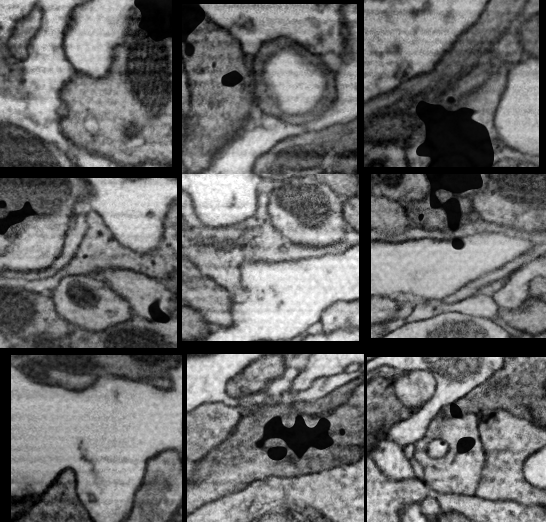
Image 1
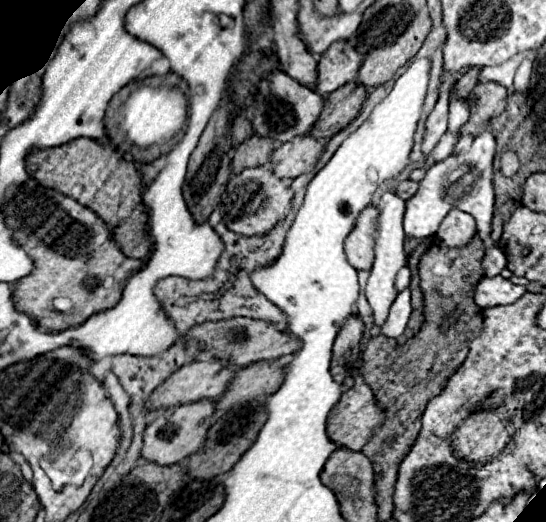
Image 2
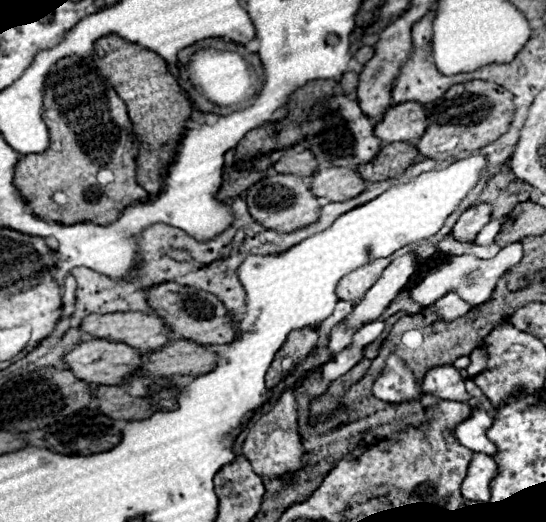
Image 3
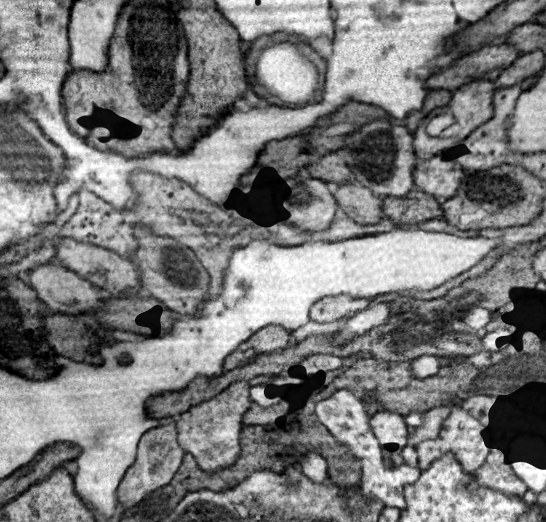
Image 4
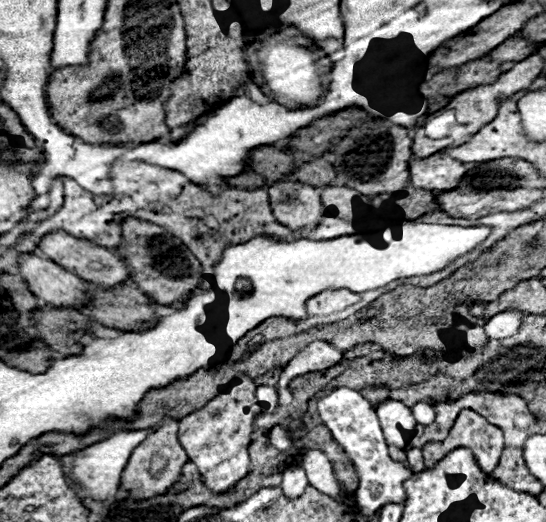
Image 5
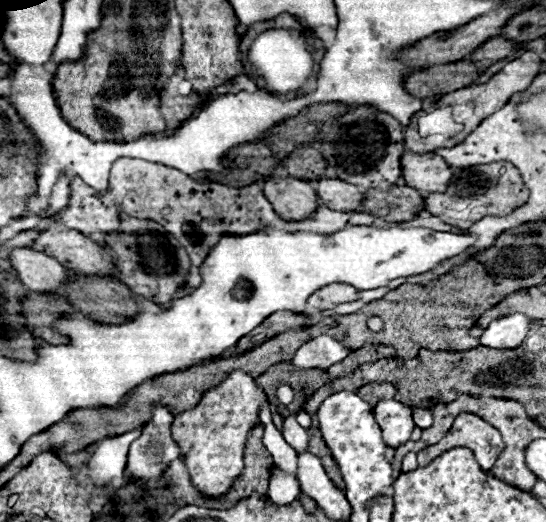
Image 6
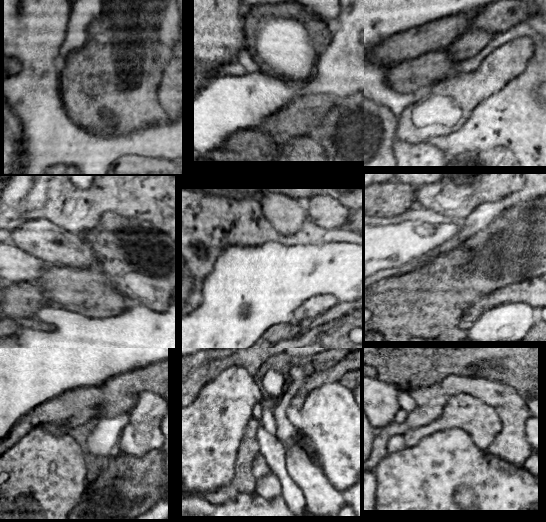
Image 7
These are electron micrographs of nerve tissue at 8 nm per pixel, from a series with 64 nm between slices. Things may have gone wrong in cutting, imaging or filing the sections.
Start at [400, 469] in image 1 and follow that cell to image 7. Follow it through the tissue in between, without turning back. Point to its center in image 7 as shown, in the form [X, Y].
[379, 398]

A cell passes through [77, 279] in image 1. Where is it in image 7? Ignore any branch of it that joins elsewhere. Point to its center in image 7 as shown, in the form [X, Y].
[12, 263]

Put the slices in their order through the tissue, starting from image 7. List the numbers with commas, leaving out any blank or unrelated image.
7, 6, 5, 4, 3, 2, 1

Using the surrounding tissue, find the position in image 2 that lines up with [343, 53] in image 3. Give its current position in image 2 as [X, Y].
[245, 27]

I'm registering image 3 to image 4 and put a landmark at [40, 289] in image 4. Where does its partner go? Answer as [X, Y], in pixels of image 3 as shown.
[67, 367]

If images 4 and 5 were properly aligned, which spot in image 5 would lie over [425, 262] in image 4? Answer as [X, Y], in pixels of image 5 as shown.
[427, 255]

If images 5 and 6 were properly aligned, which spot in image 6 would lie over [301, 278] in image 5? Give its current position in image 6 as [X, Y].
[305, 277]

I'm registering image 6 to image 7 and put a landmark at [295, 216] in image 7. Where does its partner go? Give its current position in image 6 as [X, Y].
[297, 195]

